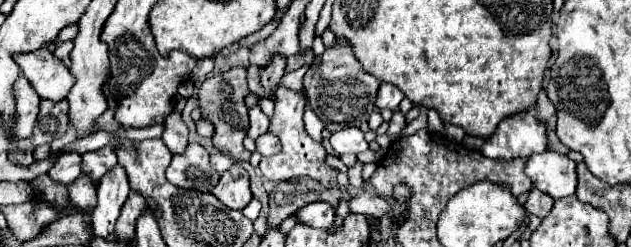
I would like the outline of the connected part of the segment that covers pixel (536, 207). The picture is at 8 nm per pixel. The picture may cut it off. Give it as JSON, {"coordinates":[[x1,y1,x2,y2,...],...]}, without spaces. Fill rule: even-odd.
{"coordinates":[[534,189,534,191,530,193,530,197,528,197,528,201,526,201,524,207,528,209,530,215,538,215,540,219,544,219,544,217,550,213,552,205,554,205,554,199,552,199,550,195]]}

